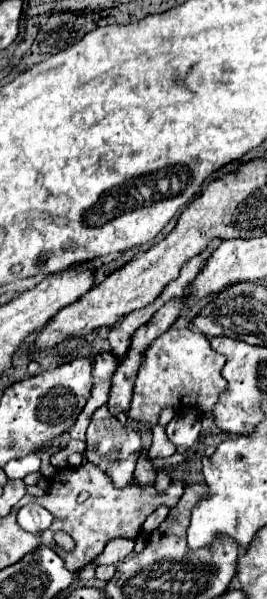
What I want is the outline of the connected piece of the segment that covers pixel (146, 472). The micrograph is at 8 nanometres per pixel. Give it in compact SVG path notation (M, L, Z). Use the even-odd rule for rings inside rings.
M142 451L142 455L138 457L138 465L136 465L136 471L134 471L134 479L146 487L146 485L154 485L154 479L156 479L156 471L148 459L148 453Z

